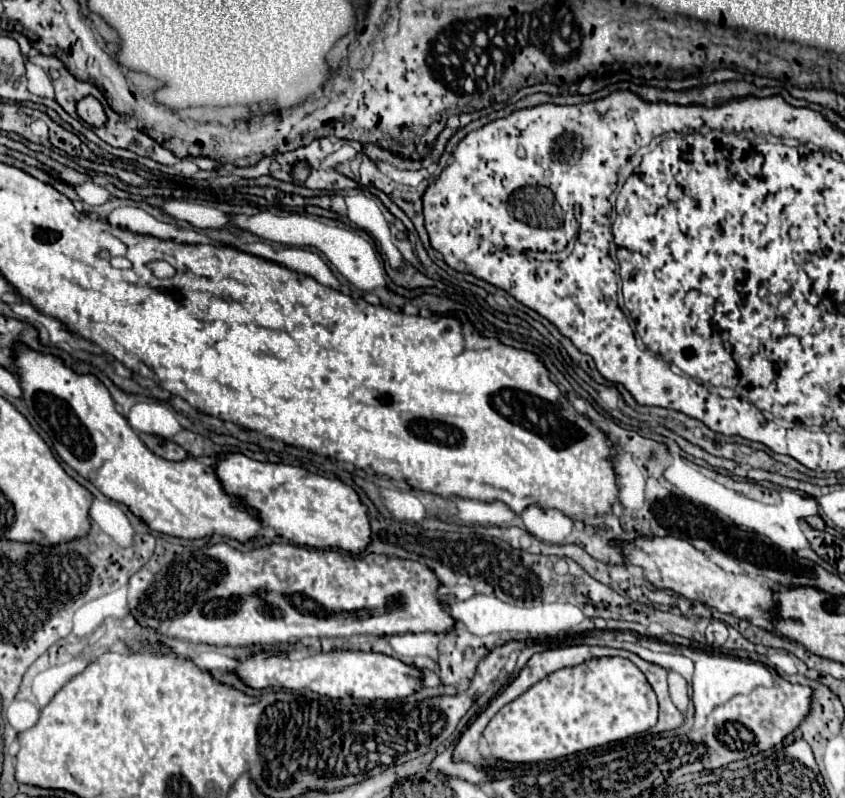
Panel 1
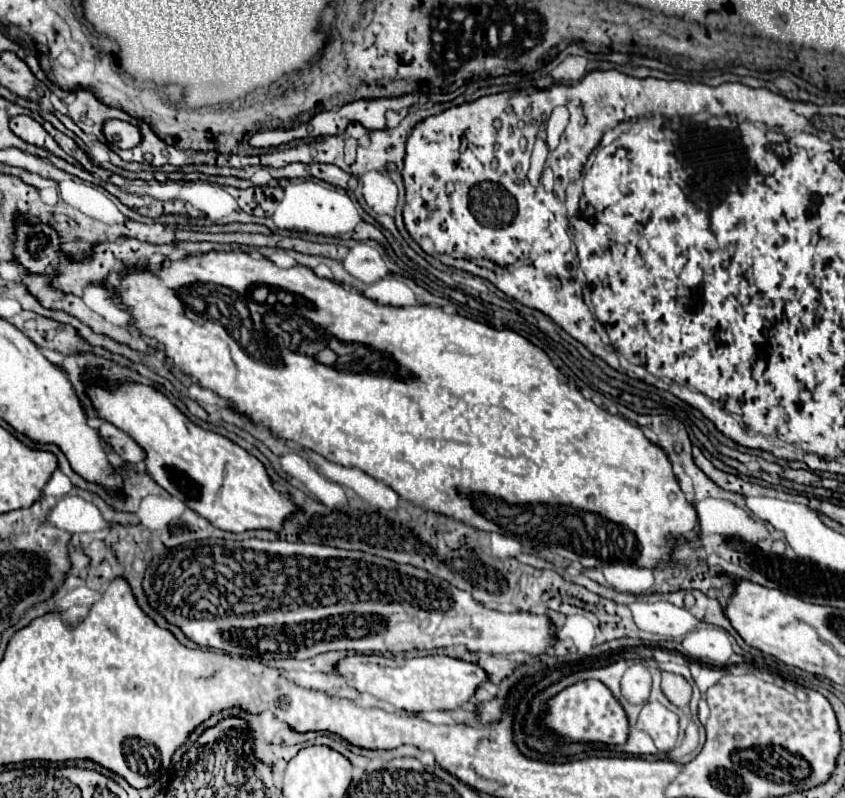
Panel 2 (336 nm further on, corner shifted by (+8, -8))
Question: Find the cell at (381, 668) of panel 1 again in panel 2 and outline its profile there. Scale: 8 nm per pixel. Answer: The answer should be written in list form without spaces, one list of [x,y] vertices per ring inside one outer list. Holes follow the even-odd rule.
[[[352,655],[352,657],[344,657],[336,669],[338,675],[346,677],[348,685],[356,687],[360,693],[370,693],[376,699],[382,699],[390,705],[394,705],[396,709],[408,709],[408,711],[436,711],[436,709],[458,709],[462,705],[466,705],[476,689],[488,679],[488,673],[476,665],[476,663],[468,663],[462,659],[454,659],[454,657],[440,657],[440,655],[428,655],[428,657],[412,657],[412,661],[408,659],[388,659],[382,655]]]

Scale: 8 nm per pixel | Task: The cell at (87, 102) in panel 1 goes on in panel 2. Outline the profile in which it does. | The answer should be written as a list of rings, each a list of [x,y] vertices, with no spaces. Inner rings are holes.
[[[112,119],[104,125],[104,135],[110,145],[120,147],[120,149],[132,149],[132,147],[140,145],[140,141],[142,141],[142,133],[136,125],[124,123],[118,119]]]

